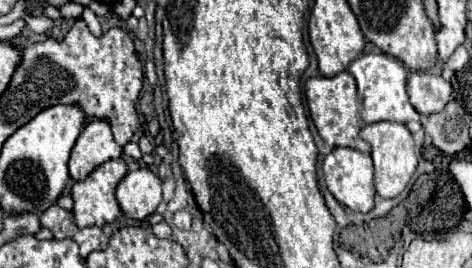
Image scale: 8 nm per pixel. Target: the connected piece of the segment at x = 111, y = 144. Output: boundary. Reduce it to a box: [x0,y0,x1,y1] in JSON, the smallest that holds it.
[69,121,121,181]

